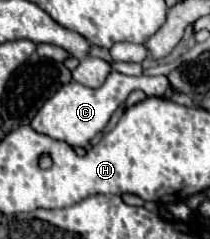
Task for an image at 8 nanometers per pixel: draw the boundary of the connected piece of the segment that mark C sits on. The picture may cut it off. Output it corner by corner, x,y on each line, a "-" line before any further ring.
111,71
107,81
99,87
99,89
89,89
77,81
71,81
67,85
63,85
53,97
49,97
49,101
45,101
45,105
37,111
37,115
31,121
31,127
41,133
47,135
51,139
57,141
65,141
73,147
85,147
91,143
91,139
103,131
103,127
109,123
109,117
115,113
115,109
125,103
127,95
135,89
141,89
147,97
163,97
165,89
169,87
167,77
159,75
159,77
127,77
121,75
117,71

